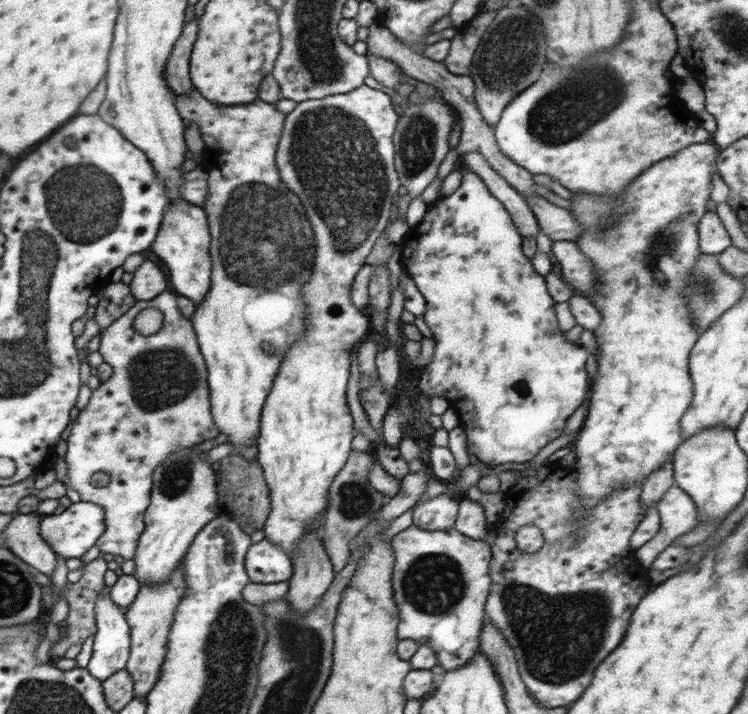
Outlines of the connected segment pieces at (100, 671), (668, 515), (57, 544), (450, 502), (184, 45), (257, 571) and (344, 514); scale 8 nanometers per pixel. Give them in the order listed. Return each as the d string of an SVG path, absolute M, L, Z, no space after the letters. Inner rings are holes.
M106 588L96 602L97 632L86 669L98 680L106 680L127 665L131 637L125 618L125 609L114 604Z
M676 484L670 487L657 502L660 530L644 547L635 549L639 565L649 570L657 557L669 549L675 538L698 526L698 510L692 498Z
M94 502L72 503L61 514L51 514L40 520L40 536L53 547L57 555L66 559L80 559L94 546L106 530L106 514L102 506Z
M438 494L414 506L412 518L422 530L450 530L455 526L458 511L459 503L451 494Z
M198 17L189 21L182 30L180 38L174 44L172 54L166 62L165 79L169 88L176 96L192 94L192 82L188 76L188 64L190 64L190 52L198 36Z
M265 538L248 548L245 568L251 583L276 584L293 576L291 560L284 550Z
M352 450L348 460L342 466L342 470L334 476L334 481L329 486L329 506L325 512L325 520L320 537L323 547L331 560L334 575L338 575L347 565L351 558L351 550L348 547L350 540L372 520L374 512L379 512L381 507L389 500L389 497L374 489L368 481L368 474L372 470L374 456L369 452L356 452Z

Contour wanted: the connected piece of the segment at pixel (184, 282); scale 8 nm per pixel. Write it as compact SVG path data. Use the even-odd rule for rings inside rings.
M178 200L166 208L160 230L152 244L152 250L156 256L168 266L170 284L176 290L176 294L189 298L196 305L204 302L210 290L212 259L208 226L207 215L202 207Z

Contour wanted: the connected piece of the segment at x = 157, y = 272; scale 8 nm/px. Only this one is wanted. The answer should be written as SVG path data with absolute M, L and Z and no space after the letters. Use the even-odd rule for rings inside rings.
M146 259L133 272L134 277L129 283L130 292L136 300L150 300L166 291L166 278L160 266Z

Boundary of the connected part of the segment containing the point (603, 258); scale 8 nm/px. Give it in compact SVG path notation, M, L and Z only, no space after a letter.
M710 140L706 143L692 144L675 156L662 158L660 162L652 165L651 168L646 168L642 174L638 174L624 188L624 192L620 196L616 196L614 202L608 202L608 198L604 198L604 202L600 202L600 206L598 204L592 204L592 200L588 204L584 204L584 194L577 196L578 192L574 192L572 199L570 199L572 205L574 205L571 214L582 225L582 234L580 234L578 240L574 240L574 243L580 247L580 250L586 257L590 257L592 265L594 265L594 277L598 279L596 292L592 292L590 296L586 292L584 296L594 303L594 306L600 311L600 315L602 315L600 326L593 331L599 354L596 355L598 364L597 374L595 378L591 377L589 387L588 404L586 406L588 407L588 414L586 414L584 424L582 424L580 430L577 432L571 445L575 451L574 465L576 465L576 473L578 473L578 478L576 478L576 481L578 481L578 516L574 519L576 519L576 523L580 523L580 526L582 526L582 519L586 515L590 515L590 509L594 505L598 505L602 499L606 499L606 495L614 493L614 489L628 487L628 485L634 485L634 483L644 484L644 480L646 480L648 474L654 472L660 465L666 464L666 461L670 460L670 457L673 457L672 454L674 454L678 445L683 442L680 421L686 409L690 407L692 397L694 397L694 388L692 386L692 380L690 380L689 357L699 335L698 330L694 328L692 314L688 310L688 298L680 296L680 291L682 291L682 285L686 285L686 279L690 277L690 273L694 271L694 265L696 265L698 255L701 253L698 238L698 222L708 212L706 205L713 189L713 167L716 164L716 157L719 151L720 149Z

